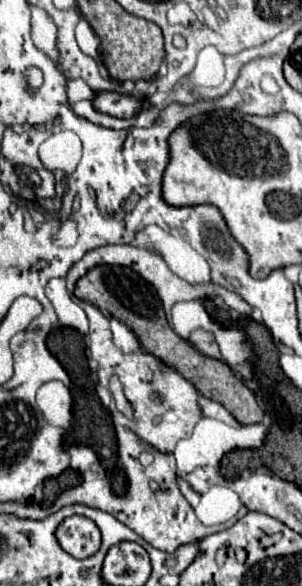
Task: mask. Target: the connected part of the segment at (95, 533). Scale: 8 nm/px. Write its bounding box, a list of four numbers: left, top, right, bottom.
[56,516,100,558]

